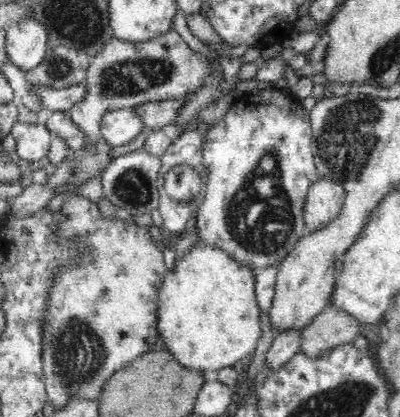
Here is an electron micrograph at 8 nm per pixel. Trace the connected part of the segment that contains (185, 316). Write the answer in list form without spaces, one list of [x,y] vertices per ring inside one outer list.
[[[197,243],[190,247],[189,253],[176,258],[174,268],[167,270],[157,301],[157,326],[164,347],[183,368],[205,372],[212,377],[223,367],[232,366],[239,359],[256,351],[261,339],[261,308],[255,293],[255,269],[251,264],[241,264],[223,249]]]

